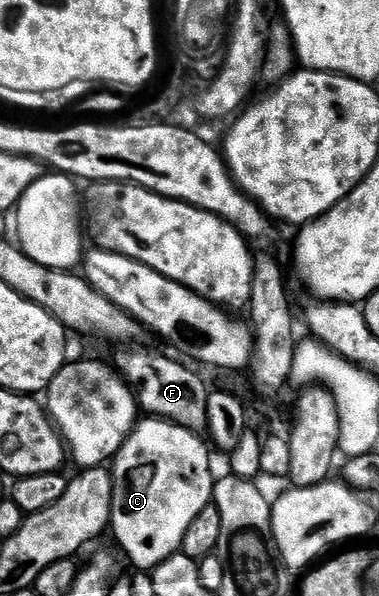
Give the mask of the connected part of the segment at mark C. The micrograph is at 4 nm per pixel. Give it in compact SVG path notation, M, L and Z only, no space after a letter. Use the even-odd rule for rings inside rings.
M147 416L131 431L131 435L113 459L111 479L115 483L109 530L110 533L115 533L120 548L127 553L127 558L136 566L136 571L150 572L169 556L180 553L185 532L189 532L189 524L193 524L201 508L212 505L217 474L211 471L212 451L208 443L203 443L199 437L196 431L186 430L175 422Z

